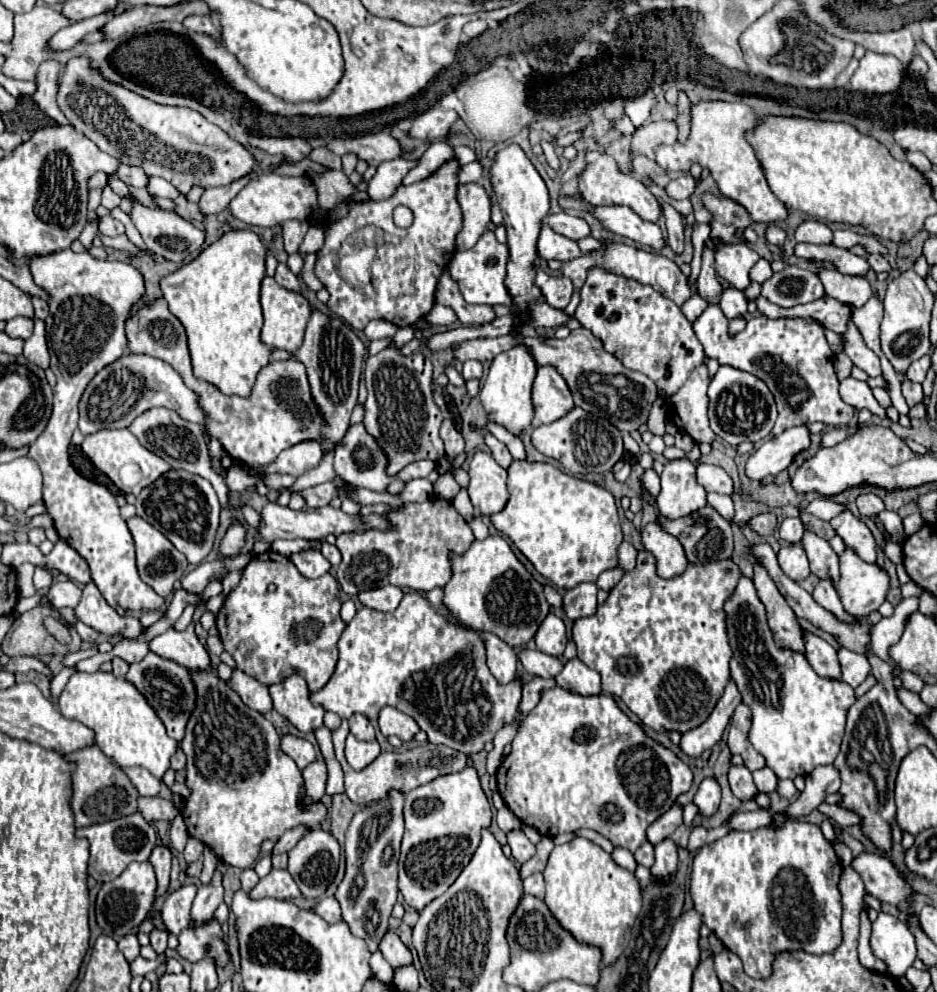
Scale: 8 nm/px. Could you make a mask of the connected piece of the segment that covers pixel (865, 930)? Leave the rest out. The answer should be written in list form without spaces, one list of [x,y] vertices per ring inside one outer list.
[[[867,907],[861,911],[861,935],[859,935],[859,961],[863,967],[871,969],[871,971],[877,971],[877,973],[885,973],[887,971],[887,965],[877,959],[873,955],[870,946],[870,936],[871,936],[871,921],[867,917]]]

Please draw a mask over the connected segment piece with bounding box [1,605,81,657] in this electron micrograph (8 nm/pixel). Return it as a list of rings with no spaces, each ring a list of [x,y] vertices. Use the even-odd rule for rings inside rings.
[[[35,607],[23,615],[19,615],[11,627],[11,631],[7,633],[7,637],[1,643],[1,651],[9,657],[17,657],[17,655],[29,655],[29,657],[41,657],[41,655],[65,655],[65,653],[73,653],[79,651],[81,639],[77,637],[77,631],[73,625],[69,625],[69,633],[71,633],[71,643],[69,645],[61,645],[57,643],[45,629],[43,619],[47,615],[55,615],[57,613],[53,609],[47,607]]]

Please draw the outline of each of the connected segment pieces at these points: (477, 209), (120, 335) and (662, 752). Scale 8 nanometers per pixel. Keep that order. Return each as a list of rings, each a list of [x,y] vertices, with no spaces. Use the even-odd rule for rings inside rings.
[[[477,183],[461,185],[457,191],[457,201],[463,211],[463,227],[457,233],[455,247],[457,251],[465,251],[471,249],[489,227],[491,203],[485,189]]]
[[[63,249],[45,257],[33,257],[29,261],[33,279],[43,289],[49,289],[49,317],[47,323],[47,343],[51,353],[51,371],[57,377],[57,385],[53,387],[53,413],[49,419],[47,429],[41,433],[41,437],[29,447],[29,457],[35,459],[43,473],[43,503],[47,507],[47,513],[55,521],[55,529],[63,541],[67,541],[81,557],[87,559],[91,567],[91,577],[105,597],[105,601],[115,607],[123,607],[127,611],[155,611],[159,609],[165,599],[157,595],[147,583],[141,581],[135,565],[135,545],[133,537],[127,529],[127,523],[119,515],[119,505],[115,501],[115,495],[103,487],[97,485],[85,477],[81,477],[71,461],[69,461],[69,443],[71,435],[77,429],[77,403],[81,399],[81,393],[85,391],[85,385],[99,373],[105,365],[119,359],[127,349],[127,337],[125,337],[125,321],[129,319],[131,307],[145,295],[145,279],[137,267],[131,263],[121,261],[101,261],[85,253],[73,253],[71,249]]]
[[[561,687],[541,693],[539,703],[521,723],[509,757],[497,769],[497,789],[521,823],[535,827],[547,837],[593,829],[615,847],[629,849],[631,853],[647,841],[645,829],[691,787],[691,781],[691,769],[673,751],[649,739],[645,731],[619,709],[611,695],[599,693],[583,697]]]

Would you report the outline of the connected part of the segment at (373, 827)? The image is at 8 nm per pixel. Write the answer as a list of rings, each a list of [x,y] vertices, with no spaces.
[[[391,789],[387,799],[373,801],[363,807],[353,819],[345,835],[347,871],[337,889],[337,901],[343,909],[343,921],[351,933],[361,937],[369,951],[375,953],[387,933],[387,921],[397,901],[397,853],[403,837],[403,803],[405,793]]]

